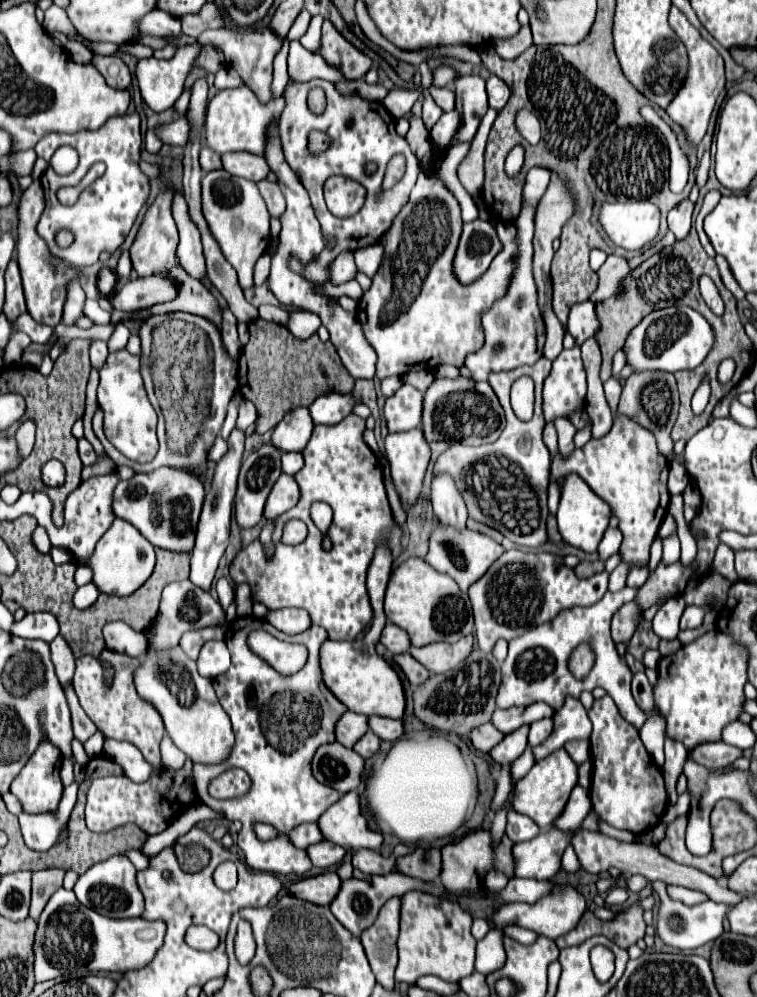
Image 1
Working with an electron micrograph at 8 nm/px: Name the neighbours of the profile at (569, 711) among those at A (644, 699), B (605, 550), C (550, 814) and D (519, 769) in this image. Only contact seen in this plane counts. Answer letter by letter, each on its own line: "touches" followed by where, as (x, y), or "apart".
A: apart
B: apart
C: touches (549, 754)
D: touches (532, 754)

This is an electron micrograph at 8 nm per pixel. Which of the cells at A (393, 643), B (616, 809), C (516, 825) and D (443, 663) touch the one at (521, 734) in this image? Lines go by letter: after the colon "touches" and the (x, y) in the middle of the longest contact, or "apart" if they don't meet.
A: apart
B: apart
C: apart
D: apart

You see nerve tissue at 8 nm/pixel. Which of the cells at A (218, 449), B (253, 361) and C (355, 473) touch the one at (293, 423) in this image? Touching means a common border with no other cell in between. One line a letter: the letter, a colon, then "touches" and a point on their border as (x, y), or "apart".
A: apart
B: touches (287, 412)
C: touches (309, 439)

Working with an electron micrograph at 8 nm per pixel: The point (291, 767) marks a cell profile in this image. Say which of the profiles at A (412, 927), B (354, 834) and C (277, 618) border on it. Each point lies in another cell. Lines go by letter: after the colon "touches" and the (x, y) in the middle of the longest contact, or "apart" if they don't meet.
A: apart
B: touches (327, 808)
C: touches (284, 631)

